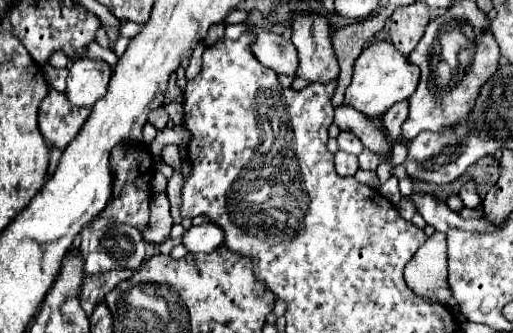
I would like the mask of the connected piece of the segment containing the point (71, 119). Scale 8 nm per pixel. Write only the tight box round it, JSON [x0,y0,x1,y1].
[38,87,90,151]

